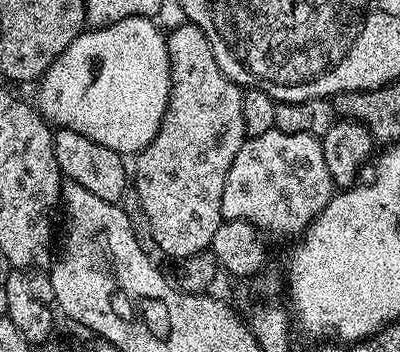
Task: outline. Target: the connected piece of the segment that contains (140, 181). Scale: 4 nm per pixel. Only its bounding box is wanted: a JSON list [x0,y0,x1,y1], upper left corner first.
[132,22,247,261]

